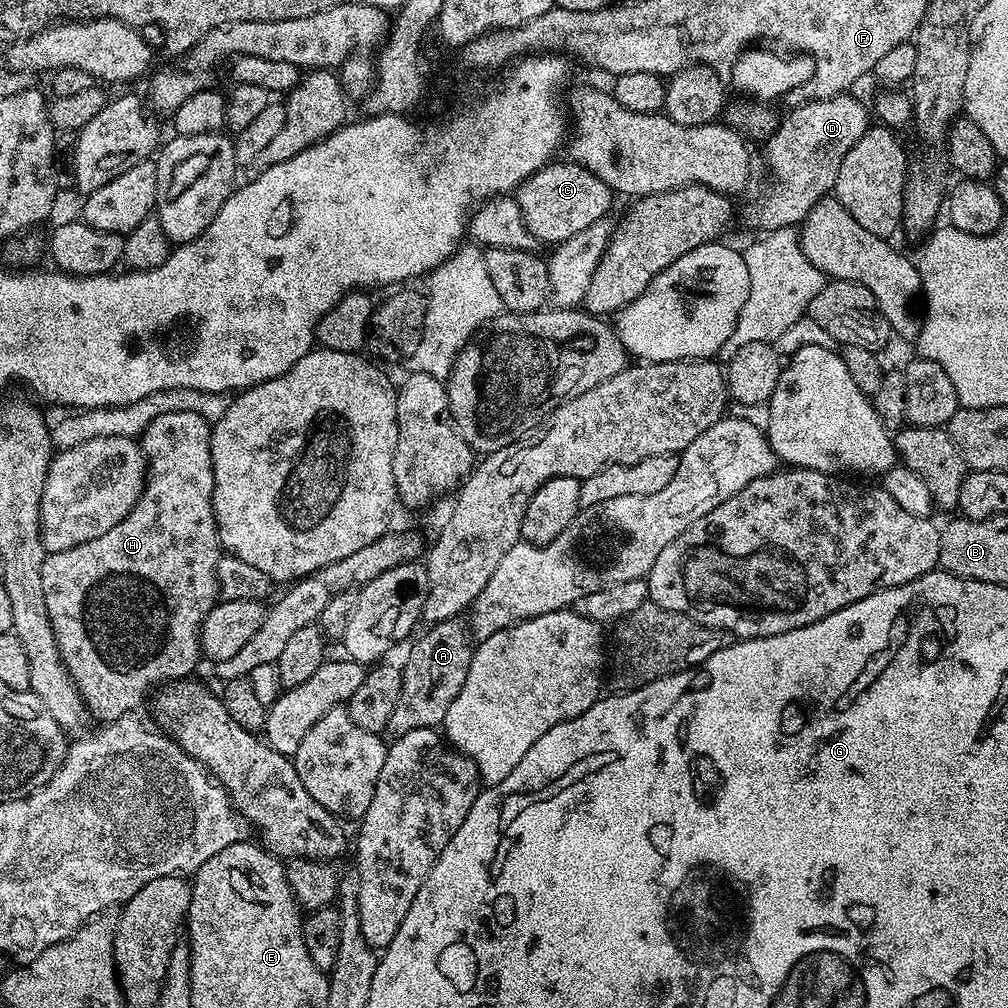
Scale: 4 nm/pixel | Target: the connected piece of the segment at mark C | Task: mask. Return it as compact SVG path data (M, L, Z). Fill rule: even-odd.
M549 162L545 168L525 180L514 193L516 205L524 215L530 234L541 245L547 246L561 244L566 238L574 238L578 230L586 230L586 226L605 219L614 199L608 184L590 170L575 162L556 163Z

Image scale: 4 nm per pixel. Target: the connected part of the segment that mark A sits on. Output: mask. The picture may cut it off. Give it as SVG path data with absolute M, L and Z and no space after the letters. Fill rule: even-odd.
M459 619L444 620L427 630L429 632L409 650L408 661L402 664L402 694L398 694L398 706L394 706L387 727L393 737L410 730L443 725L446 710L450 710L450 702L458 698L458 690L462 690L462 682L466 682L470 670L474 640Z

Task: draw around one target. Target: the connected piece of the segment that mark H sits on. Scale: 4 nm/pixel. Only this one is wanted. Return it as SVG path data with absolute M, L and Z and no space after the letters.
M182 410L181 412L167 412L158 414L154 422L150 422L142 433L142 447L145 456L148 457L148 479L144 481L144 489L130 514L114 526L114 530L106 530L98 538L90 538L90 542L82 542L70 550L61 552L49 552L42 562L42 594L46 594L46 610L50 614L50 622L54 630L54 638L58 644L60 657L68 672L72 675L72 681L84 699L84 707L93 717L100 722L117 720L120 716L127 716L137 711L136 707L144 700L148 691L159 689L160 685L173 680L182 680L193 675L196 663L202 660L200 650L200 627L204 616L210 614L210 610L218 603L220 587L216 581L218 562L222 555L220 547L220 535L216 529L214 518L214 470L210 458L210 438L212 437L212 424L206 418L202 418L200 412Z

